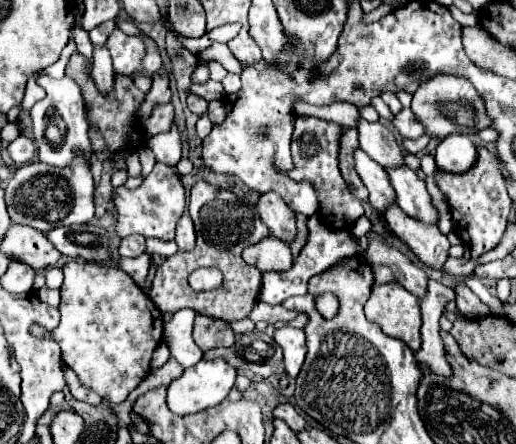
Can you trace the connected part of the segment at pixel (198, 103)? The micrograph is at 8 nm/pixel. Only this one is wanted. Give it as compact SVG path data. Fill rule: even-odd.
M189 95L187 97L187 105L189 105L189 109L195 113L195 115L205 115L207 113L207 101L203 99L203 97L199 97L199 95Z

